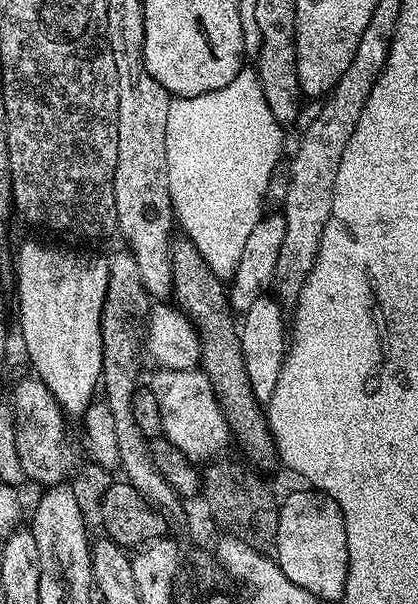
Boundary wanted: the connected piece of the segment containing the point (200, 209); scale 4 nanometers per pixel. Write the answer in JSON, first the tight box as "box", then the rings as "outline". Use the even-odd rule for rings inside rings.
{"box":[166,69,274,281],"outline":[[[254,69],[236,73],[231,83],[224,85],[223,91],[204,93],[191,99],[174,97],[170,101],[166,122],[166,172],[174,217],[177,226],[180,229],[182,226],[181,234],[196,245],[212,273],[224,281],[233,280],[240,253],[244,253],[244,245],[248,242],[252,220],[264,211],[264,196],[272,170],[271,164],[266,164],[266,146],[274,139],[270,132],[270,127],[274,126],[270,106]]]}

